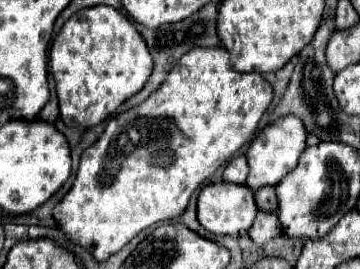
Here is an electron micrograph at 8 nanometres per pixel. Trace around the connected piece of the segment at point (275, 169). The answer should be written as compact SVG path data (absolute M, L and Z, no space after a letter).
M287 115L287 117L281 117L277 119L275 123L267 125L249 145L247 149L247 163L249 163L249 175L247 175L247 181L245 185L253 191L265 187L265 185L277 185L291 169L295 169L297 161L299 161L299 155L303 153L303 149L307 147L305 145L305 139L307 139L307 131L303 127L303 123L299 121L299 117L293 117L293 115Z

